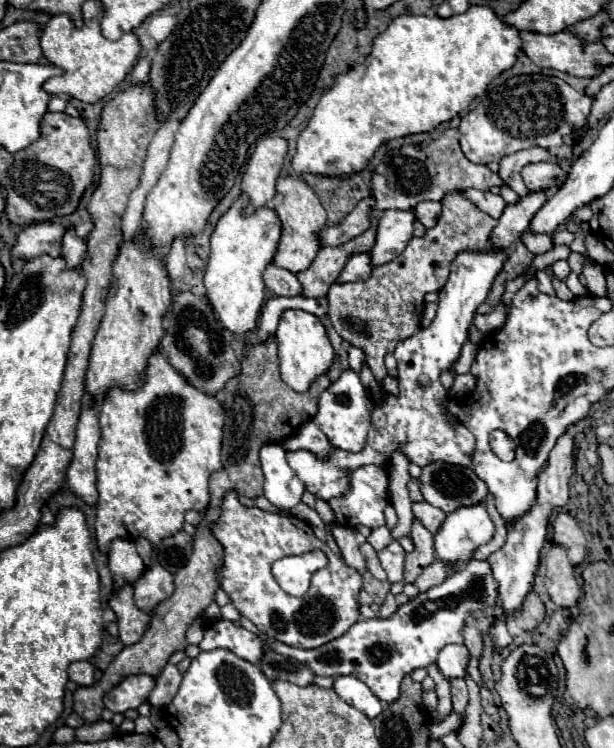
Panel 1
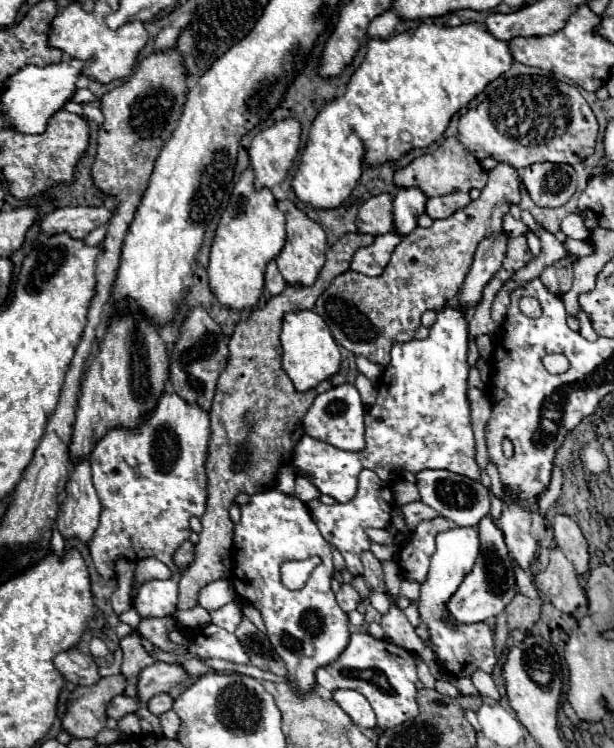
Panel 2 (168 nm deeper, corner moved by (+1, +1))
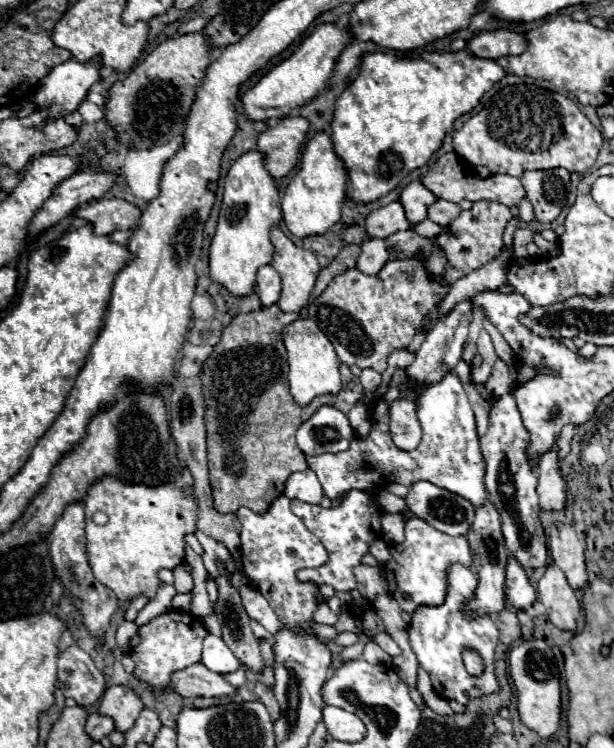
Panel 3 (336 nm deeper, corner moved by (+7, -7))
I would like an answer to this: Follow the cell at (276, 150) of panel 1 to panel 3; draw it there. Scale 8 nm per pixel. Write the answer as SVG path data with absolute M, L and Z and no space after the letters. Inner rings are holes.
M290 115L272 123L258 137L258 151L266 155L266 167L274 179L282 179L294 169L308 129L308 119Z

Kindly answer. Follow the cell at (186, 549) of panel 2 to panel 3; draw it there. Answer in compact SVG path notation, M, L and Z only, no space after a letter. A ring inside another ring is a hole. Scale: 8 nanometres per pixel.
M178 565L178 567L174 569L174 587L176 587L178 593L190 593L192 587L194 587L190 573L184 571L182 565Z

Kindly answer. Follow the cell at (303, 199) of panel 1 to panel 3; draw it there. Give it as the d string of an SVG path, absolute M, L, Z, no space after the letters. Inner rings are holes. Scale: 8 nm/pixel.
M278 227L272 229L270 237L274 245L272 267L282 277L282 295L278 299L278 307L286 313L300 313L312 295L320 265L312 251L296 247Z

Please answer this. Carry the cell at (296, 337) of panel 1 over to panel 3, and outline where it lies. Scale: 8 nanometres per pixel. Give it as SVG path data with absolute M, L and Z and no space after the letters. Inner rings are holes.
M296 319L284 329L284 345L288 349L288 381L290 381L290 391L296 399L298 405L308 405L312 399L318 395L332 393L336 395L342 389L340 381L340 359L328 341L328 337L320 331L320 327L312 319Z

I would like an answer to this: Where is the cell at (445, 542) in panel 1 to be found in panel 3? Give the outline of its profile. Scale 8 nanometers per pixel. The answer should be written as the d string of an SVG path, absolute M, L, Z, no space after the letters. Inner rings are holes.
M452 567L448 571L448 599L444 601L444 607L418 607L412 615L410 623L410 647L420 663L420 667L430 675L432 685L436 693L442 699L456 701L466 705L474 697L498 693L500 685L494 675L494 649L498 645L498 629L488 613L474 613L472 617L466 617L466 605L474 599L474 591L478 585L478 577L470 567ZM460 647L476 647L480 655L484 655L484 675L480 679L472 679L468 671L464 671L464 663L460 659Z

